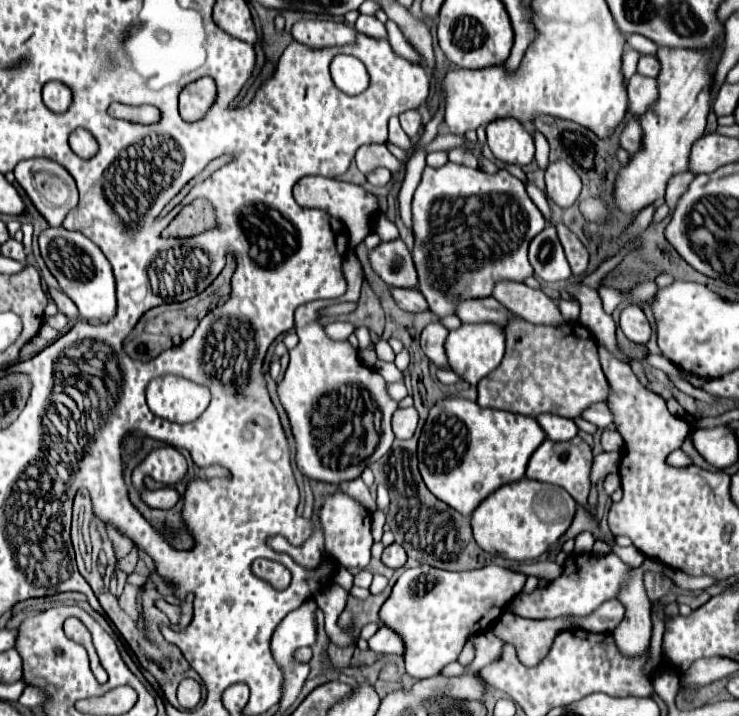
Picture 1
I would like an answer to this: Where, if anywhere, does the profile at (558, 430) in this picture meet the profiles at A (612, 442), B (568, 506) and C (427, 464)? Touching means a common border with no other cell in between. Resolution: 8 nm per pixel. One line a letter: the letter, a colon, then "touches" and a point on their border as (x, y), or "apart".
A: apart
B: apart
C: touches (541, 427)

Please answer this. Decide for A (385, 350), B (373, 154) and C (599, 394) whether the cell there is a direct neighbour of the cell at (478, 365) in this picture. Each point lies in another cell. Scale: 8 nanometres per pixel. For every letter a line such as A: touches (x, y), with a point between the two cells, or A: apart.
A: apart
B: apart
C: touches (502, 358)

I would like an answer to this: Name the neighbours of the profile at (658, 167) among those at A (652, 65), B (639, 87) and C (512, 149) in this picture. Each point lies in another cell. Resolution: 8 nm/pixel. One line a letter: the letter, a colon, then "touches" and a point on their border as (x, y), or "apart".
A: touches (659, 65)
B: touches (654, 100)
C: apart

